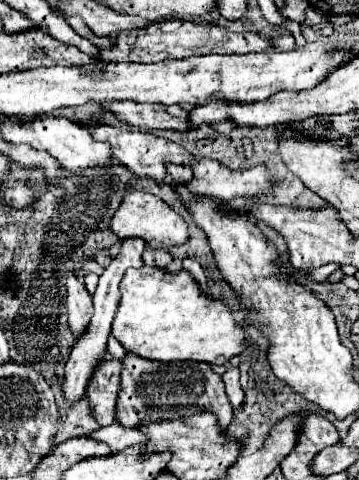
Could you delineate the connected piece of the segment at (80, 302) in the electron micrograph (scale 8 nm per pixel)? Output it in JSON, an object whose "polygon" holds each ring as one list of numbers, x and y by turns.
{"polygon":[[67,272,67,310,69,310,69,328,73,330,73,334,77,336,79,332,83,332,83,328,87,328,87,320,91,320,91,294,87,292,83,280,79,276,75,276,75,272]]}

